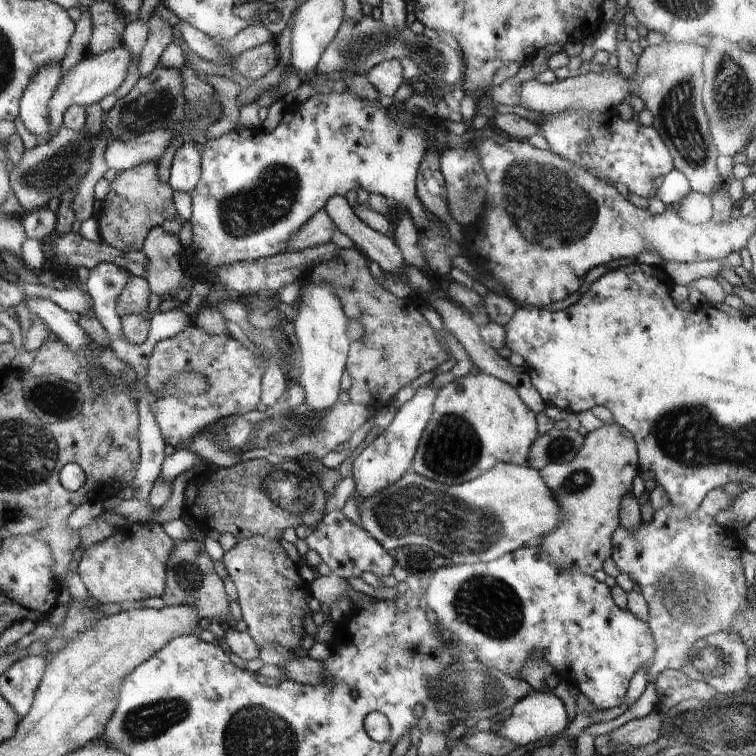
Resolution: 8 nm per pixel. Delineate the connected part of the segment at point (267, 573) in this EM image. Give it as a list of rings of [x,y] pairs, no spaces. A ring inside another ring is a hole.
[[[260,534],[237,541],[221,560],[234,582],[246,631],[260,649],[266,642],[278,642],[288,649],[298,648],[304,638],[304,620],[310,614],[310,584],[304,582],[296,564],[286,556],[280,541]]]

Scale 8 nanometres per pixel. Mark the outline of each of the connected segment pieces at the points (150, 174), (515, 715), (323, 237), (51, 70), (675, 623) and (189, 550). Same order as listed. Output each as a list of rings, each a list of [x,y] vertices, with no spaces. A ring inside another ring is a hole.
[[[160,161],[141,164],[126,172],[120,171],[113,182],[109,182],[110,191],[102,199],[100,214],[95,215],[98,232],[104,243],[124,253],[139,253],[143,249],[148,233],[156,226],[163,226],[168,219],[180,220],[172,196],[176,190],[160,180]]]
[[[532,692],[515,702],[509,712],[504,716],[502,726],[498,730],[498,736],[507,738],[514,746],[526,746],[526,744],[536,743],[544,738],[554,738],[565,730],[570,723],[567,710],[561,697],[554,693]]]
[[[319,210],[310,221],[305,222],[304,226],[290,238],[287,250],[296,252],[296,250],[306,250],[306,248],[328,244],[328,242],[331,242],[330,238],[332,238],[336,228],[326,210]]]
[[[60,62],[51,66],[44,66],[32,78],[31,84],[23,91],[22,100],[19,102],[18,114],[34,136],[50,139],[48,132],[48,102],[56,92],[63,78]]]
[[[668,503],[654,512],[650,522],[642,521],[634,532],[624,526],[616,528],[614,546],[611,557],[616,568],[635,582],[650,611],[647,624],[655,639],[656,652],[647,668],[649,682],[655,682],[666,669],[680,671],[696,641],[711,634],[734,631],[740,617],[753,609],[753,599],[748,598],[748,566],[744,566],[744,554],[751,549],[749,540],[728,526],[721,526],[715,516],[708,516],[700,508],[686,514],[682,508]]]
[[[186,539],[179,543],[174,552],[170,554],[168,562],[166,562],[166,588],[161,596],[166,606],[194,606],[194,610],[198,612],[200,618],[208,618],[208,620],[222,623],[228,616],[230,610],[230,602],[222,584],[222,578],[218,578],[218,574],[214,572],[212,560],[204,550],[204,542],[196,539]]]

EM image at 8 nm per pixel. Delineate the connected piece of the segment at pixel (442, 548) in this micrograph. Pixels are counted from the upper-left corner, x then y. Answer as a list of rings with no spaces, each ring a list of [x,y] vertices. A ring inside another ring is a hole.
[[[499,462],[492,470],[488,470],[488,474],[482,474],[480,478],[460,486],[444,486],[426,480],[410,468],[399,481],[387,489],[380,490],[372,498],[360,500],[359,514],[363,529],[389,552],[402,546],[422,544],[450,558],[454,564],[495,561],[521,547],[539,546],[540,538],[552,534],[556,526],[560,526],[560,504],[556,502],[556,498],[552,498],[552,490],[548,488],[539,471],[529,466],[505,462]]]

